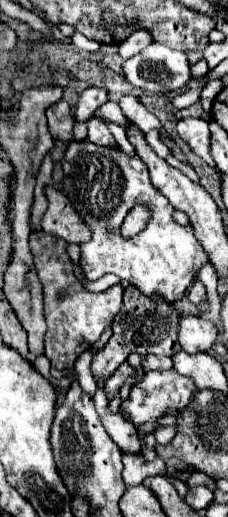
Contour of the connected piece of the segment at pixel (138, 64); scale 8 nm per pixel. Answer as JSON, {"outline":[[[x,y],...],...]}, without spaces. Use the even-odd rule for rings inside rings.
{"outline":[[[159,42],[123,62],[123,74],[133,86],[149,92],[171,92],[191,80],[185,52],[175,52]]]}

